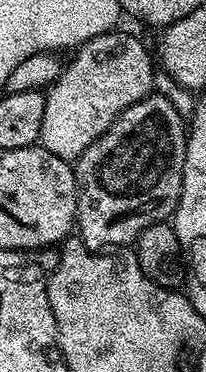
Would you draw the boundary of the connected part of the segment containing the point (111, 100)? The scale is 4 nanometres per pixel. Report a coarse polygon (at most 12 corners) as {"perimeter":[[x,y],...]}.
{"perimeter":[[112,30],[46,89],[39,144],[78,160],[152,95],[152,53]]}

